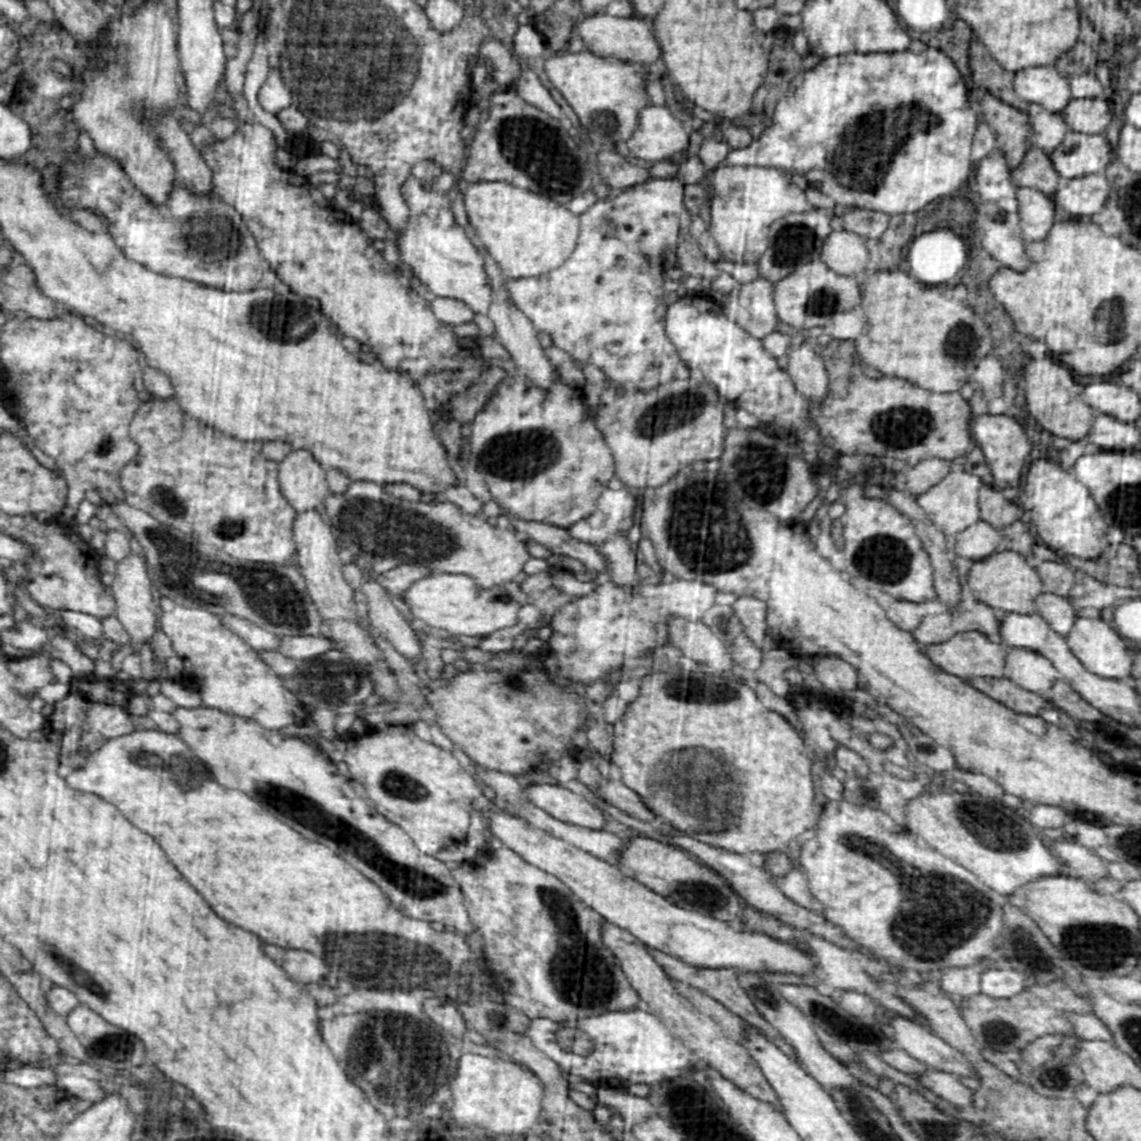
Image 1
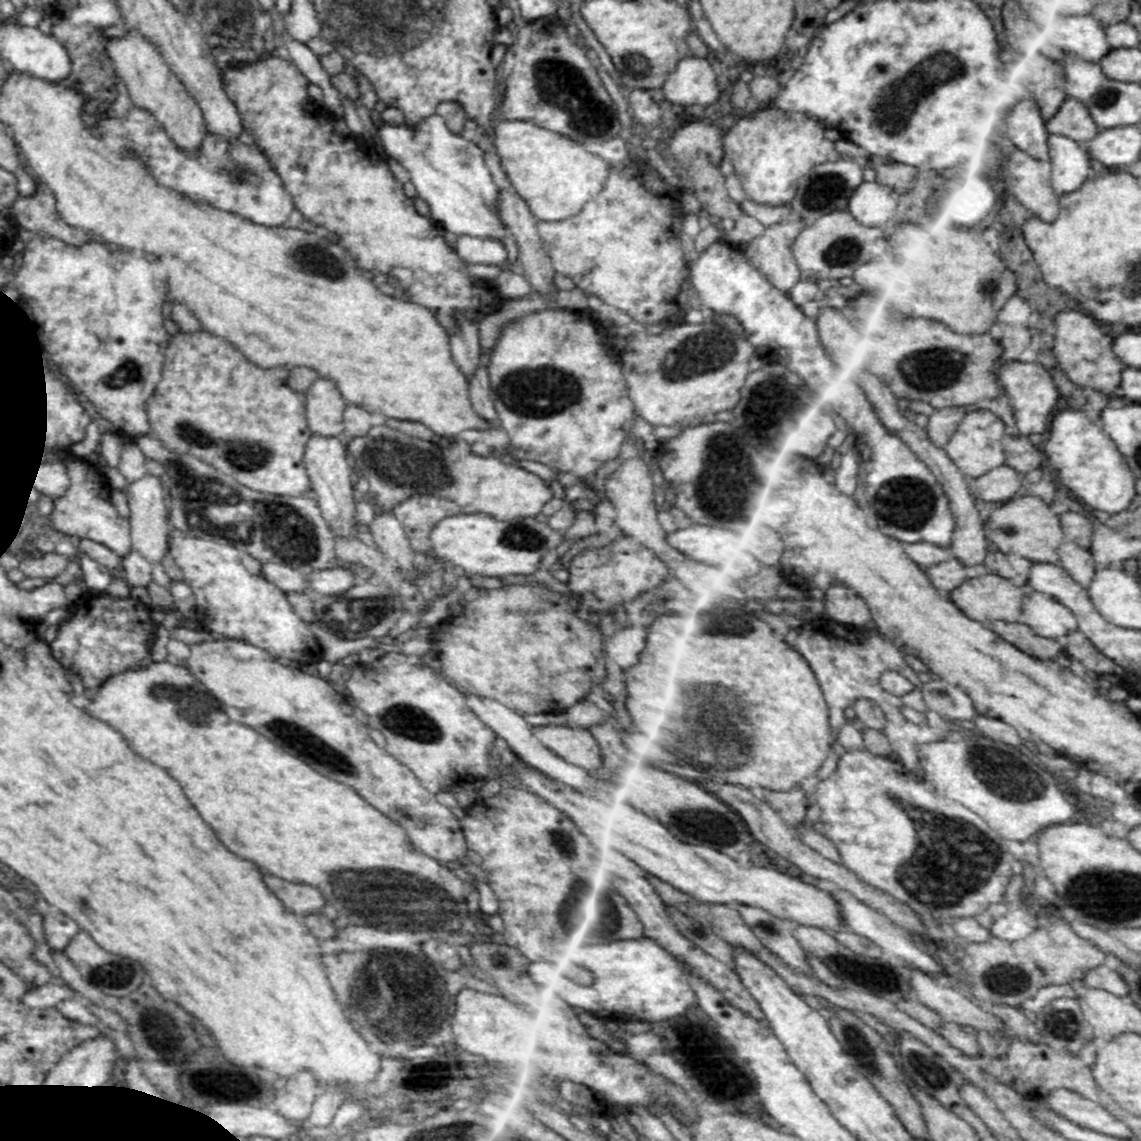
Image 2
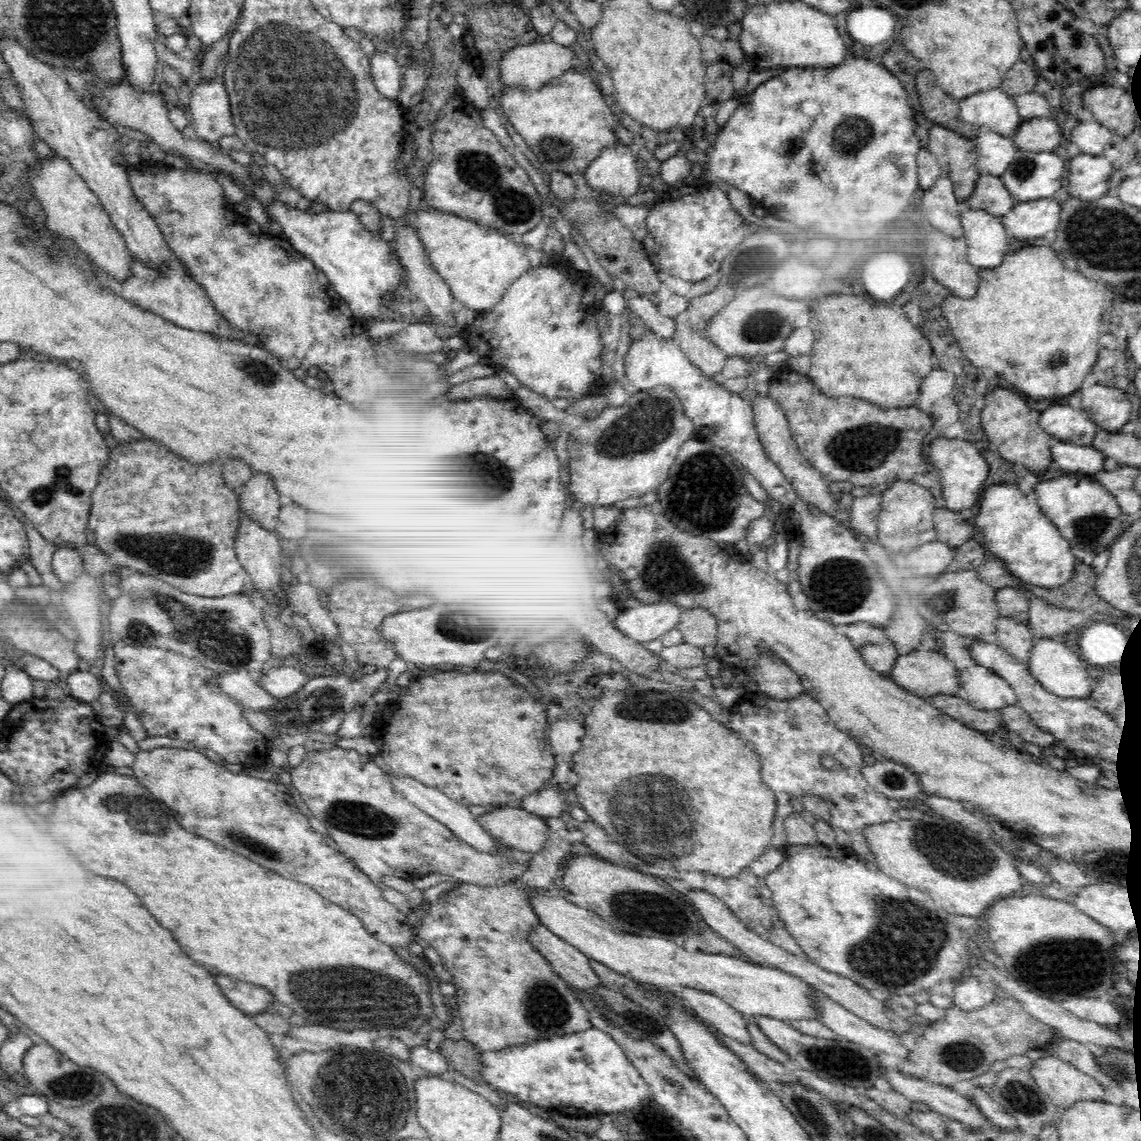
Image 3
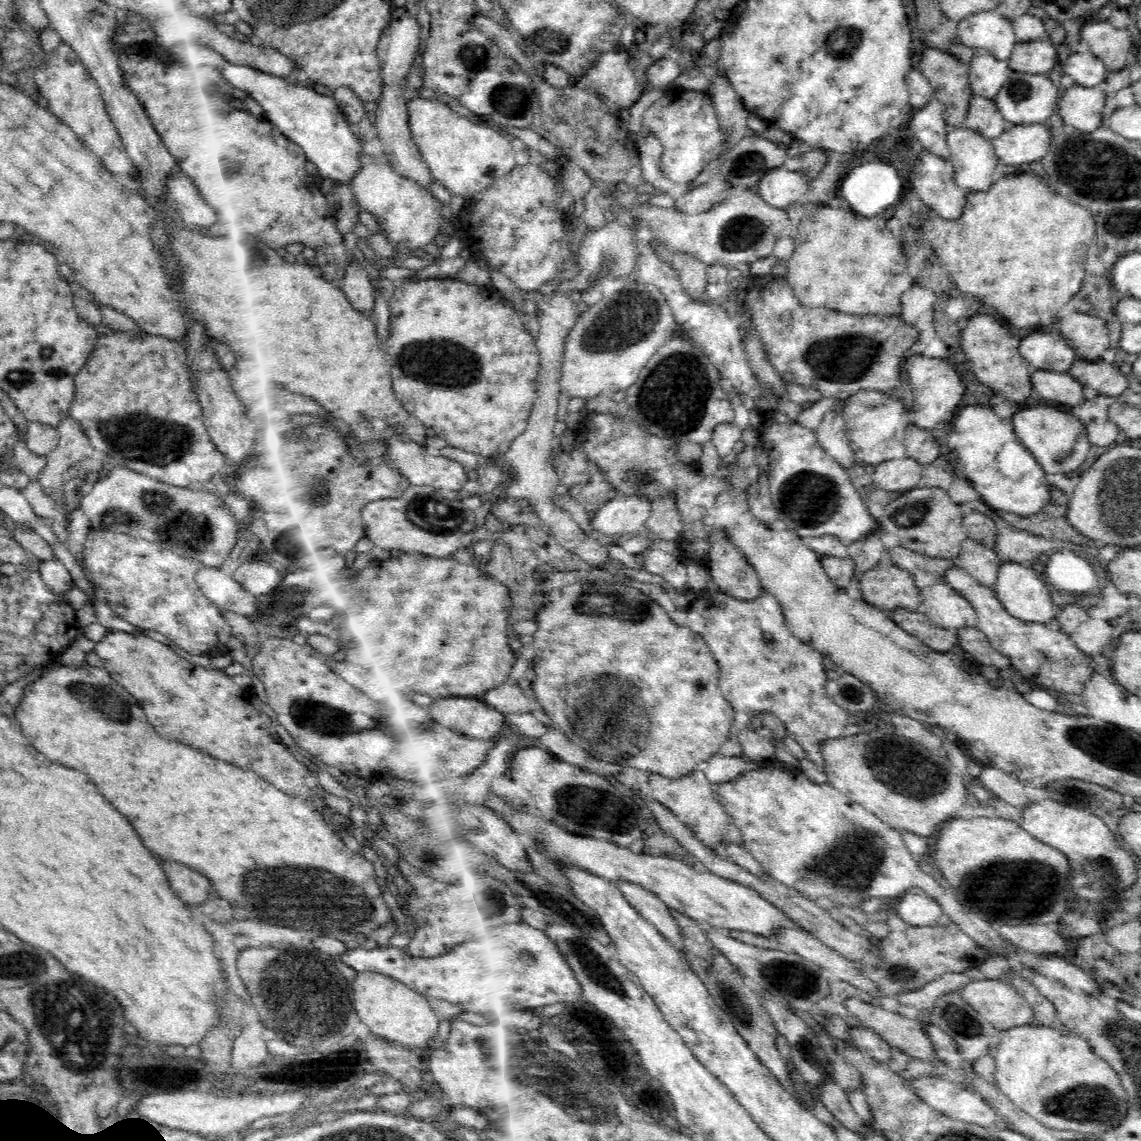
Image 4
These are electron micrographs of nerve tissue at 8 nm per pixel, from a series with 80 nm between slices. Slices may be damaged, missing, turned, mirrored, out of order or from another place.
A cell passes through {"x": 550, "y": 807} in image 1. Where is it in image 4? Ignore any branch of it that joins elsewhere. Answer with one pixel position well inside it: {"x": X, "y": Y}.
{"x": 470, "y": 716}

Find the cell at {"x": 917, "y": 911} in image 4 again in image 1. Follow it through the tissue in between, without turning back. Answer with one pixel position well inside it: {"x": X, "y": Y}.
{"x": 1001, "y": 981}

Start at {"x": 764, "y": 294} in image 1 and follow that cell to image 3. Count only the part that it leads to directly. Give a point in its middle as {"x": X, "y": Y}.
{"x": 702, "y": 353}

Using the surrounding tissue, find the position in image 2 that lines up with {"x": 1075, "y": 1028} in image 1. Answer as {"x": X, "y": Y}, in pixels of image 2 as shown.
{"x": 1081, "y": 979}

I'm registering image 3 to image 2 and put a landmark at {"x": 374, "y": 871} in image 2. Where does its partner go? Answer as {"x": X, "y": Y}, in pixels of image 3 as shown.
{"x": 330, "y": 972}

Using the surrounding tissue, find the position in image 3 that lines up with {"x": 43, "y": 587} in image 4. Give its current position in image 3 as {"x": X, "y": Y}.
{"x": 76, "y": 703}

